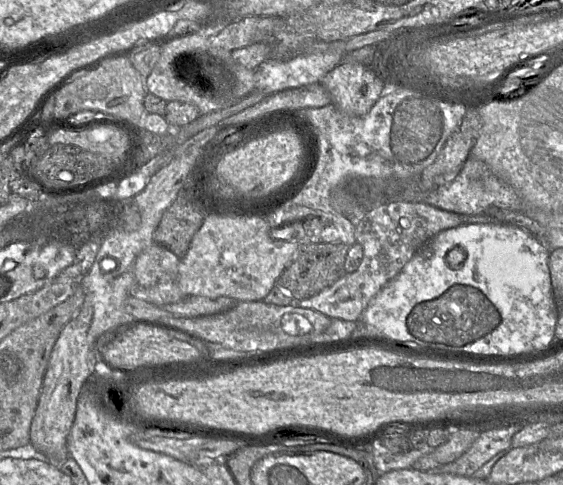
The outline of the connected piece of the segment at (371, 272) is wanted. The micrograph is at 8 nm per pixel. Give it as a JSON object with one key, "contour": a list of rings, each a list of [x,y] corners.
{"contour":[[[391,201],[378,205],[355,226],[356,241],[363,248],[363,258],[359,268],[352,273],[346,272],[331,286],[296,304],[300,308],[325,314],[331,319],[358,322],[371,299],[395,278],[407,262],[436,234],[462,224],[489,223],[498,222],[489,214],[459,215],[423,201]]]}

